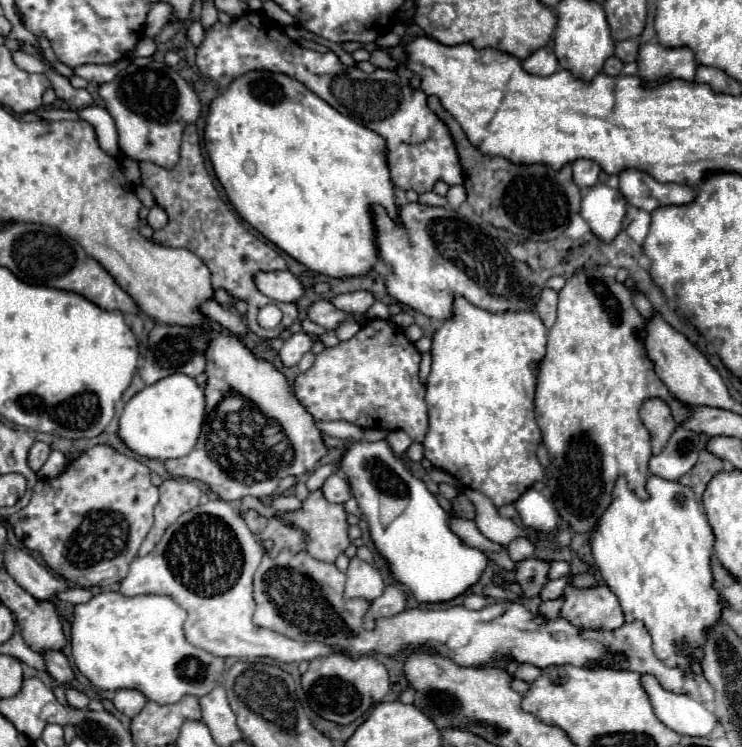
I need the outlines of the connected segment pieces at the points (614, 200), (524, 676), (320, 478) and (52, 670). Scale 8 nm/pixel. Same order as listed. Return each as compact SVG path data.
M594 184L582 198L580 216L588 222L590 230L604 242L616 238L622 230L626 216L626 198L606 184Z
M520 664L518 670L516 670L516 678L524 680L524 682L534 682L540 674L542 674L542 670L540 668L534 668L530 664Z
M326 464L326 466L320 466L310 478L308 478L308 482L306 482L306 486L308 486L308 490L312 492L312 490L318 490L320 486L322 486L322 482L324 482L324 478L330 474L334 470L334 466L332 464Z
M44 650L42 652L46 670L50 676L54 676L58 682L70 682L74 678L74 672L68 664L68 658L62 651L58 650Z

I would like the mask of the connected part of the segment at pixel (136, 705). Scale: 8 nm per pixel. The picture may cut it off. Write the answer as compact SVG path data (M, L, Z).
M116 690L116 696L114 696L112 702L114 702L118 712L132 718L144 708L146 696L140 690Z

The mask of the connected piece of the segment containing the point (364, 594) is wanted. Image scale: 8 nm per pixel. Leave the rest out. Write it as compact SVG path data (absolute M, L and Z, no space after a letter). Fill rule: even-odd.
M354 556L350 560L350 566L346 570L348 582L346 582L346 598L366 598L366 600L376 600L384 592L384 580L380 572L370 566L368 562L360 560Z

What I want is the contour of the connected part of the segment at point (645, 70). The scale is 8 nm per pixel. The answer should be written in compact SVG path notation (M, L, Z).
M646 42L640 46L638 66L638 76L648 80L650 84L658 84L666 78L682 78L692 82L698 62L688 46L664 48L658 42Z

